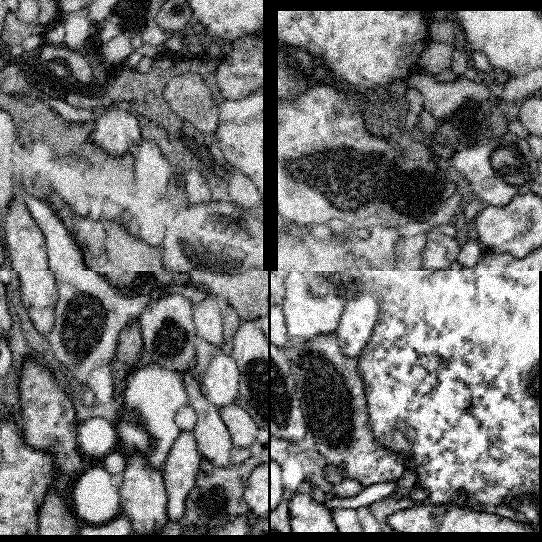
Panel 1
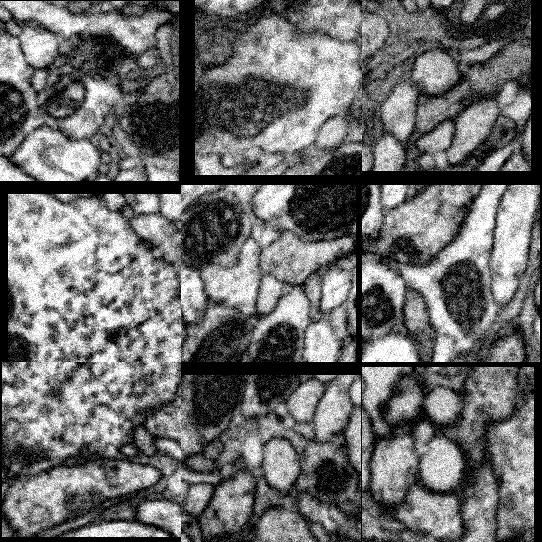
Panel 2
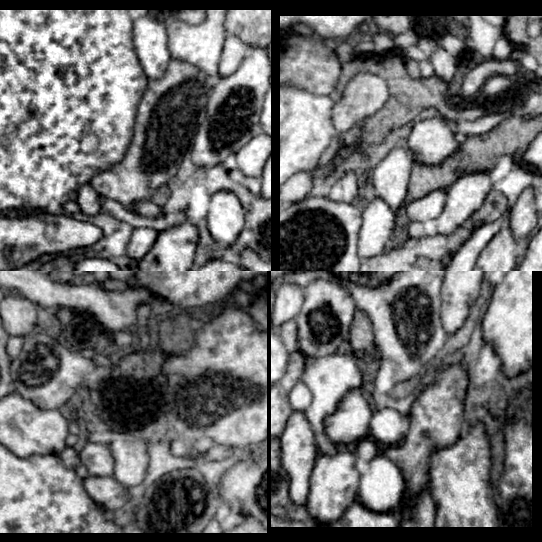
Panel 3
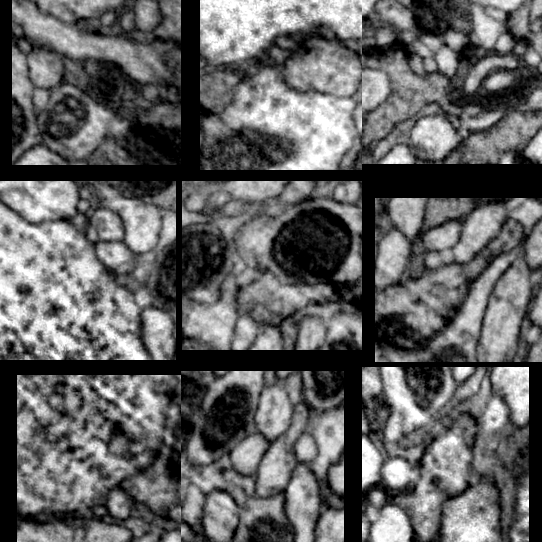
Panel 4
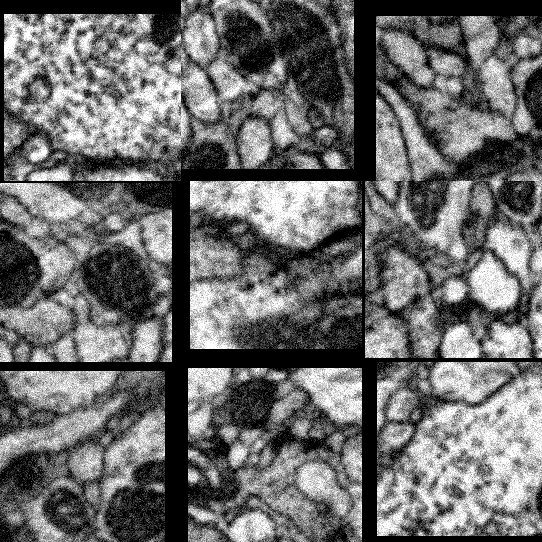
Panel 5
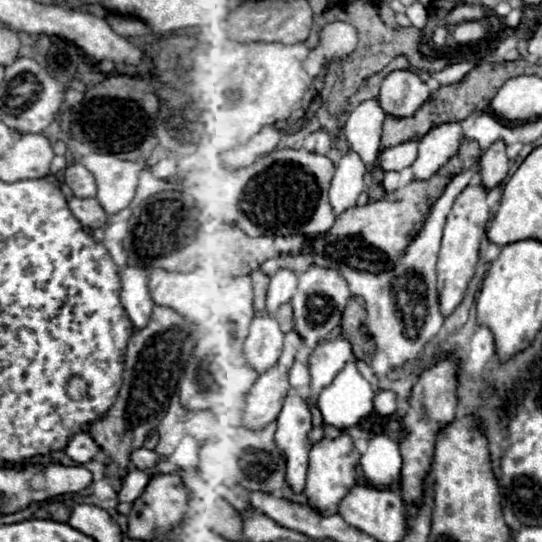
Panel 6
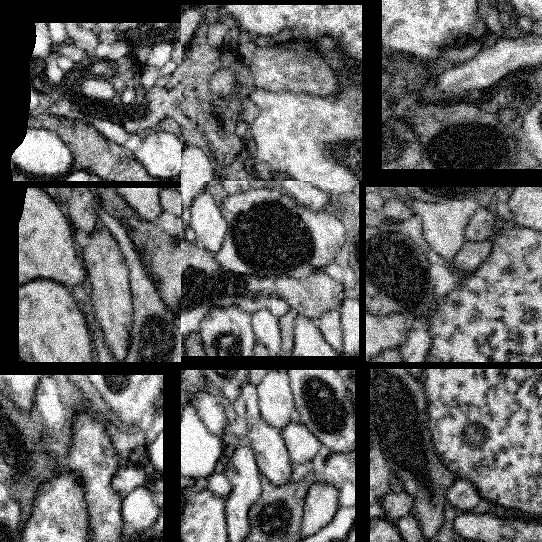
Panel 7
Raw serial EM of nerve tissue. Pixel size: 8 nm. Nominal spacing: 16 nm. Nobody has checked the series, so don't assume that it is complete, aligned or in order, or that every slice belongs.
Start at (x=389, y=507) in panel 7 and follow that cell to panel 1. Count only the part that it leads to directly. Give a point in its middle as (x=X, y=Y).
(x=348, y=488)

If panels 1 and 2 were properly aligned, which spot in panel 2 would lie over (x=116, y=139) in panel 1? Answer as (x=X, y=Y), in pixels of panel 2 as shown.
(x=435, y=78)

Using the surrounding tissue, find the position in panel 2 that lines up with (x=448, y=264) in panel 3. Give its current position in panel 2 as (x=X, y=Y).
(x=471, y=209)

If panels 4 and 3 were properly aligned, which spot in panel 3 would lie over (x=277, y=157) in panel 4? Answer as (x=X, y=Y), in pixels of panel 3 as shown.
(x=242, y=401)

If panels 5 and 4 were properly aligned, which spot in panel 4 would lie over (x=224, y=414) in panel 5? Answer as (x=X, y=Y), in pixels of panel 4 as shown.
(x=460, y=22)

